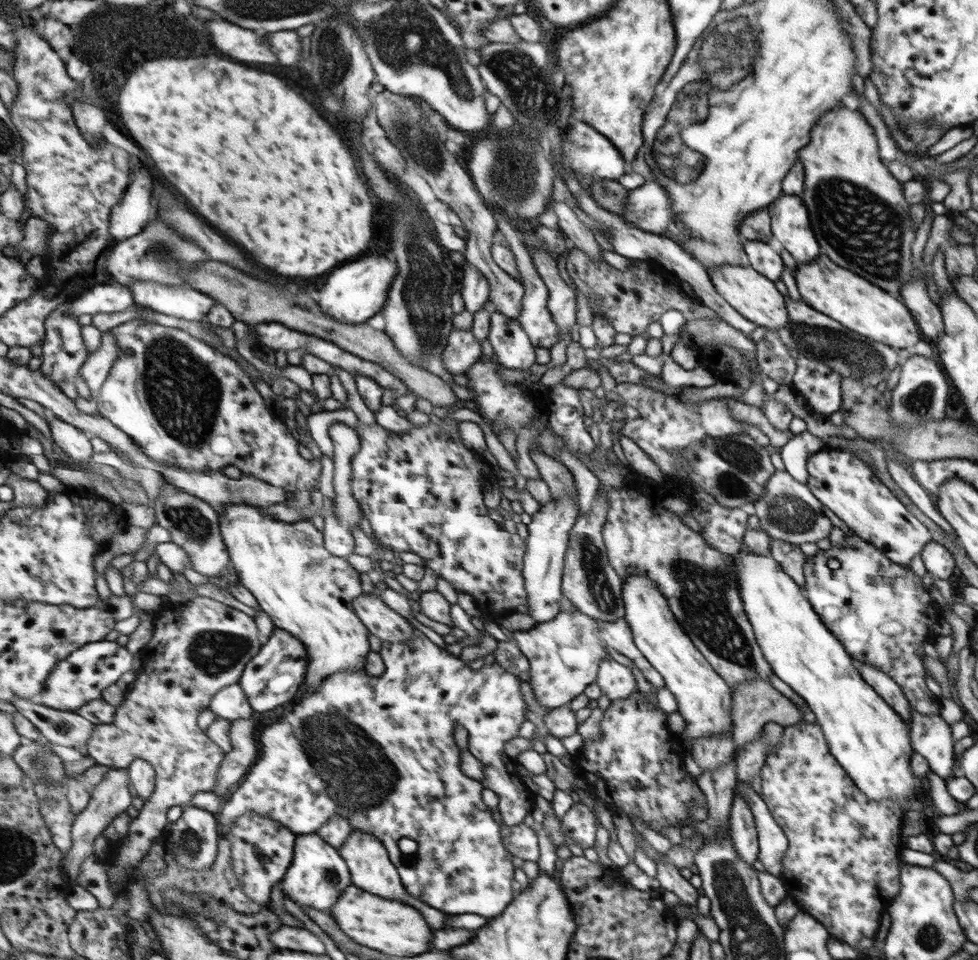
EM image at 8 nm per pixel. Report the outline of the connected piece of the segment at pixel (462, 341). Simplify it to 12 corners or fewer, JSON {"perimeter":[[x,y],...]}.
{"perimeter":[[452,330],[442,365],[464,375],[480,359],[472,331]]}

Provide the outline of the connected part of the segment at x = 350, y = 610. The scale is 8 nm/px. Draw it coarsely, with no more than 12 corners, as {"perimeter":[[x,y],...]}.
{"perimeter":[[220,514],[234,572],[311,653],[365,670],[360,573],[309,519]]}

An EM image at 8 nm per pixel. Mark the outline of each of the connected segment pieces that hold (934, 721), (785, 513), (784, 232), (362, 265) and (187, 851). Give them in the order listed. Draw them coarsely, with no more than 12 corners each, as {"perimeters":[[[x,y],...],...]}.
{"perimeters":[[[911,709],[911,746],[946,780],[955,763],[951,726]],[[774,470],[752,506],[772,540],[817,544],[833,527],[808,485]],[[782,195],[771,216],[774,244],[798,264],[816,260],[802,198]],[[380,252],[336,270],[323,312],[366,323],[386,306],[398,262]],[[192,807],[168,827],[176,860],[210,870],[219,817]]]}

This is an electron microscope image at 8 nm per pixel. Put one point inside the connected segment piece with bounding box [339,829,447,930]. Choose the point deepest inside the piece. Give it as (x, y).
(371, 870)

